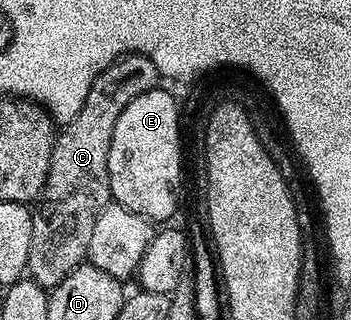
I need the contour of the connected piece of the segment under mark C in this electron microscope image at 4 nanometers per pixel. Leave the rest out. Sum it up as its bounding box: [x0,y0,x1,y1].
[26,54,161,289]

